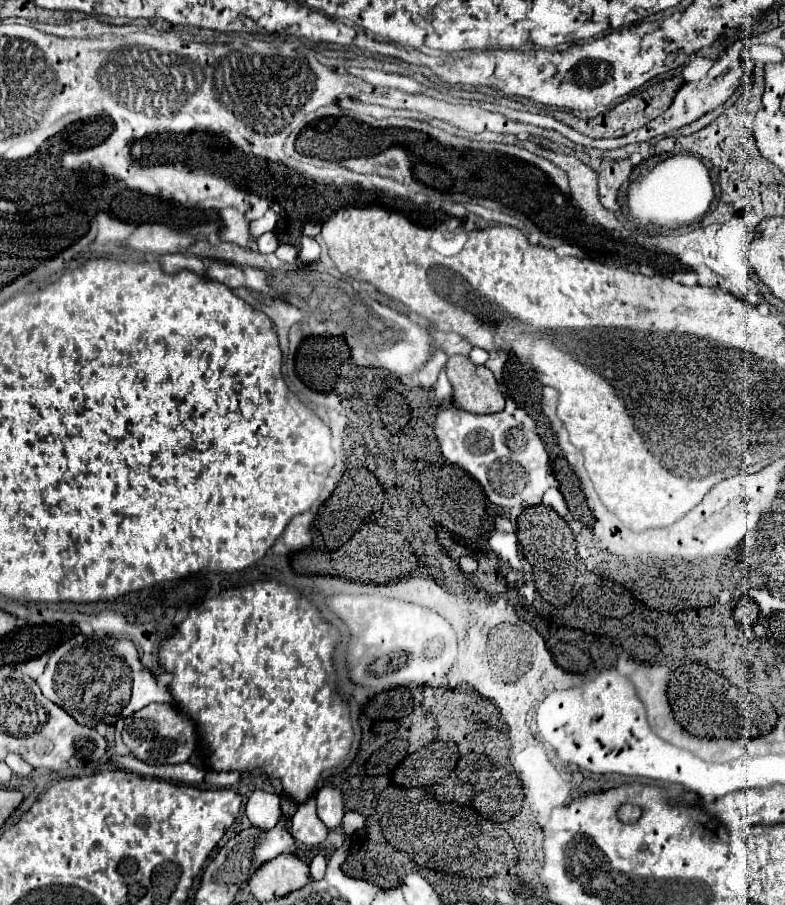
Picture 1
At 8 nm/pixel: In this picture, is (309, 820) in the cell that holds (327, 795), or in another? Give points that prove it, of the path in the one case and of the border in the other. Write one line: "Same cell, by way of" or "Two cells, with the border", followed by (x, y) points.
Two cells, with the border (314, 795), (316, 798), (316, 809), (319, 819), (323, 821), (323, 824), (325, 825), (325, 827), (327, 827), (327, 829), (329, 829), (329, 831)

